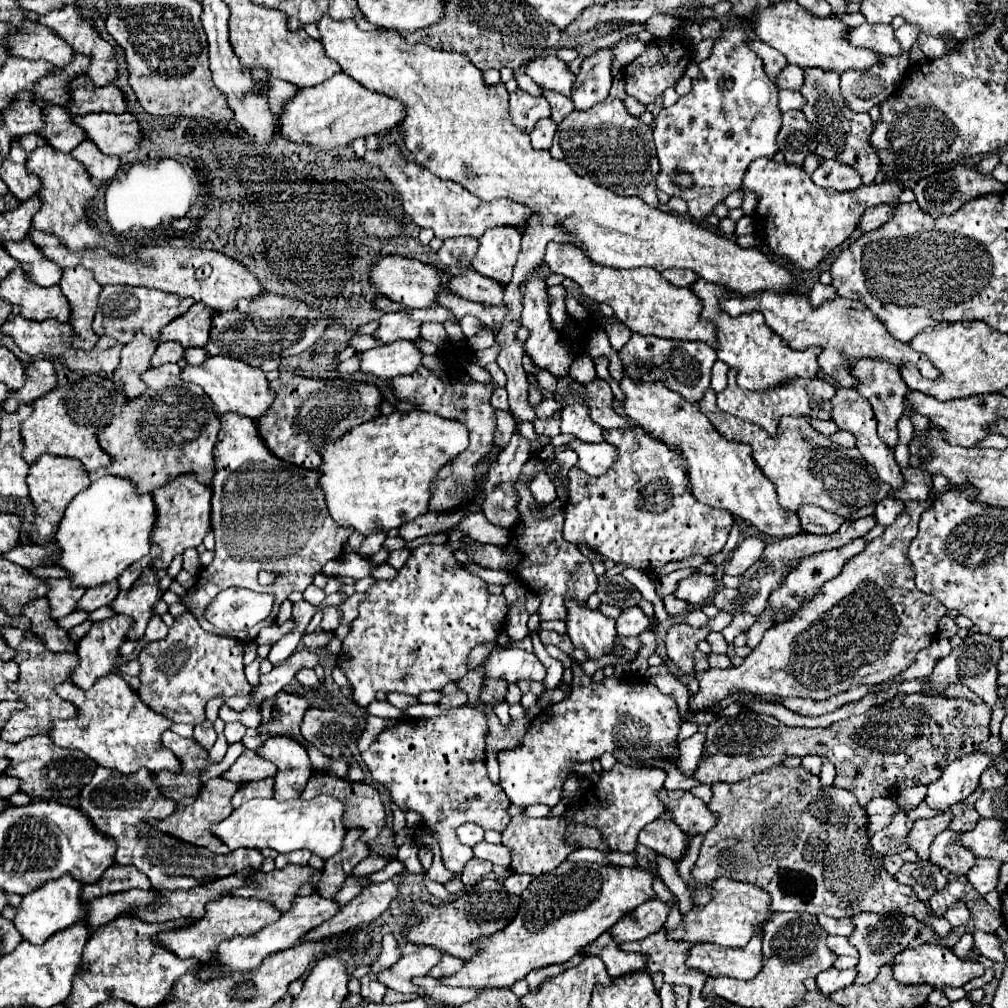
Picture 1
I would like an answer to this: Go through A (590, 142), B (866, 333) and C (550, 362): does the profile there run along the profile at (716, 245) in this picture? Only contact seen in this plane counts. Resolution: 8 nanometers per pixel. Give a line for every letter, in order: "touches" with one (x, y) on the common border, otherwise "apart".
A: touches (598, 183)
B: touches (769, 291)
C: touches (522, 295)

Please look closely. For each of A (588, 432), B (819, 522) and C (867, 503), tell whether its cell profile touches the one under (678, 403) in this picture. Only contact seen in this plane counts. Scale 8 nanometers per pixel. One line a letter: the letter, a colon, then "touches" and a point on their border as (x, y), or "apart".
A: apart
B: touches (799, 521)
C: touches (751, 457)

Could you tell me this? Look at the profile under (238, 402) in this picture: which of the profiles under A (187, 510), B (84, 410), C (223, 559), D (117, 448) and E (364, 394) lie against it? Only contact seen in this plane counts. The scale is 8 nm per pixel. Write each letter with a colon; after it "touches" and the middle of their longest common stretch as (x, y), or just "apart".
A: apart
B: apart
C: touches (239, 415)
D: touches (202, 390)
E: touches (272, 401)

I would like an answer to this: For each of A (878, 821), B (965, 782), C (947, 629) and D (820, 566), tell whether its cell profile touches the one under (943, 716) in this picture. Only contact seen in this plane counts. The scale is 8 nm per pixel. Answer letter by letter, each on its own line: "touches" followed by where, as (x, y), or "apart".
A: touches (877, 796)
B: touches (950, 763)
C: apart
D: apart

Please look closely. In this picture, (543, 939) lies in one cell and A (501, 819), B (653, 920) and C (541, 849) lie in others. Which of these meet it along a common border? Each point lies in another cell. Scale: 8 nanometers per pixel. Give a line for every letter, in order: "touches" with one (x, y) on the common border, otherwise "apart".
A: apart
B: touches (628, 913)
C: touches (549, 871)

